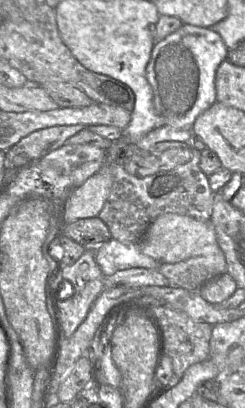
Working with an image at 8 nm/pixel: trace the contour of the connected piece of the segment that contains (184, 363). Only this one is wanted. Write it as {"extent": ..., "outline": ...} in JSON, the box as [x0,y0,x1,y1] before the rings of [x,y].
{"extent":[151,305,213,388],"outline":[[[167,305],[152,308],[151,316],[161,326],[164,337],[164,353],[156,368],[156,380],[159,386],[168,388],[176,384],[191,365],[209,358],[213,326]]]}

